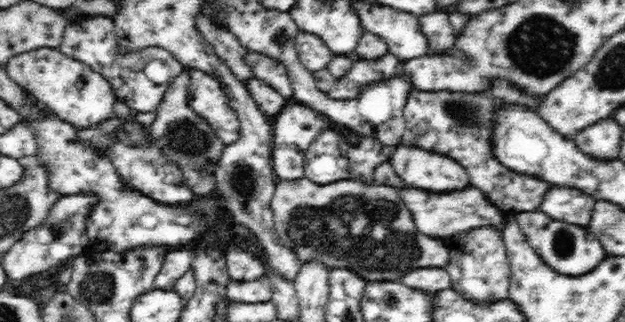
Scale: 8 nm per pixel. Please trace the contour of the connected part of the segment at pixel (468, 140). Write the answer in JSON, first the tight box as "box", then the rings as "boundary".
{"box":[402,88,551,215],"boundary":[[[412,88],[408,91],[407,101],[404,103],[404,120],[406,128],[403,134],[402,145],[421,146],[423,149],[435,150],[439,153],[447,153],[447,157],[455,157],[455,161],[459,161],[469,174],[470,185],[477,186],[483,190],[489,200],[498,204],[509,212],[514,212],[516,215],[519,212],[534,212],[539,209],[541,199],[545,195],[545,191],[551,187],[549,183],[545,183],[545,179],[537,177],[533,179],[533,174],[521,175],[517,170],[507,169],[493,152],[493,131],[497,125],[497,113],[499,113],[499,103],[501,101],[489,94],[478,93],[477,90],[456,90],[443,91],[434,90],[417,90]]]}

